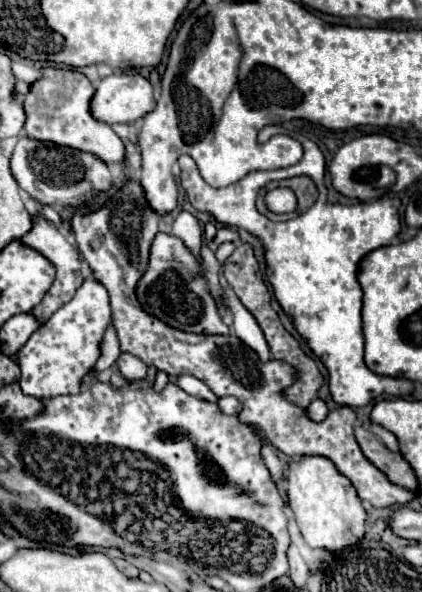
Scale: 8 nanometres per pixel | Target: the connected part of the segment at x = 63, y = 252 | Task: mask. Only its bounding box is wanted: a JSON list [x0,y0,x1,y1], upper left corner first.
[22,218,84,322]

